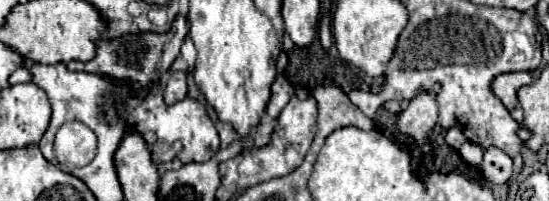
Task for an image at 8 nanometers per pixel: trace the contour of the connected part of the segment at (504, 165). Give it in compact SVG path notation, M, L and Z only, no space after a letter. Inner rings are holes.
M490 146L488 150L484 150L482 174L492 184L506 184L512 176L512 158L506 152Z

